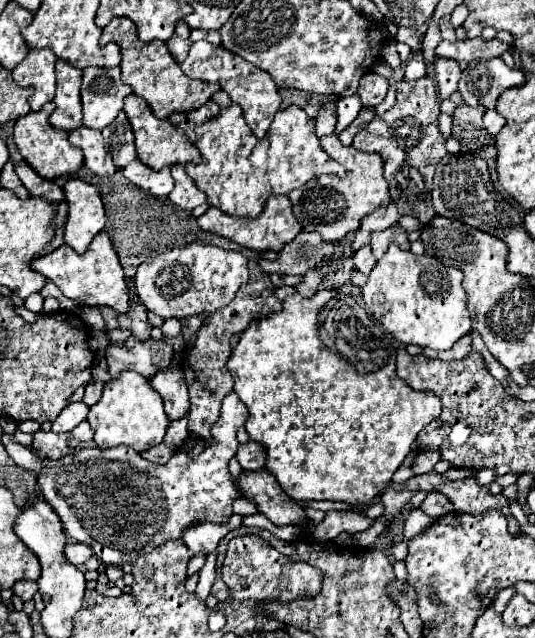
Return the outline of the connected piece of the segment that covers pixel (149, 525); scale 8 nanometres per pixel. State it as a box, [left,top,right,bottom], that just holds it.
[37,391,249,567]

